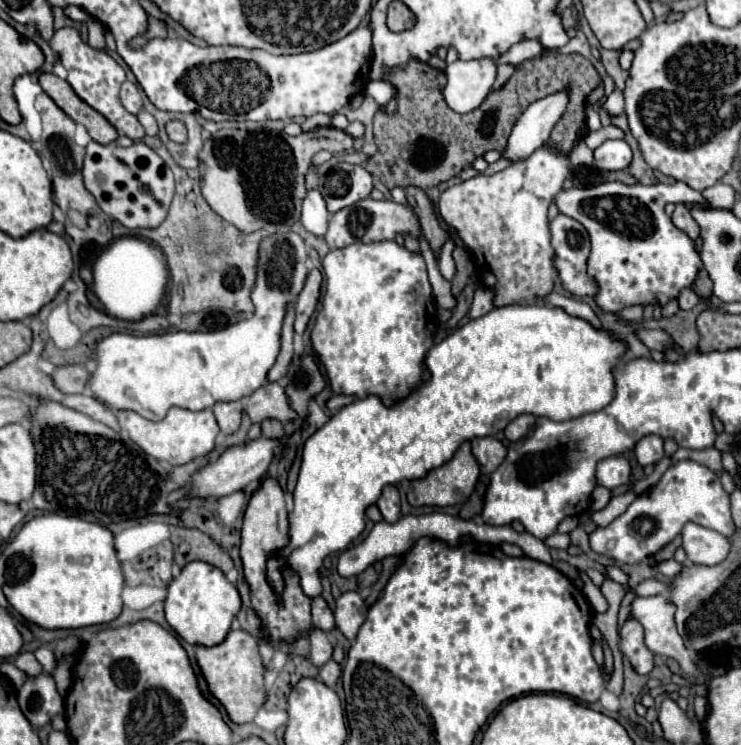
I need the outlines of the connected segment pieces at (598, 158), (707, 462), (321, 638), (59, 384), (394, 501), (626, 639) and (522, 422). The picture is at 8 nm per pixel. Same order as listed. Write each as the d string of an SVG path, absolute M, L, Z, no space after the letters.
M606 140L594 150L594 166L604 172L626 170L632 162L632 150L624 140Z
M678 448L678 452L672 456L674 462L686 460L686 458L692 458L692 460L696 460L696 462L700 462L700 464L712 468L714 472L720 472L720 470L722 470L722 454L720 454L720 450L716 450L716 448L706 448L706 450L700 450L700 452L698 452L698 450Z
M314 628L310 632L310 660L314 666L322 666L332 658L332 642L328 640L328 634L320 628Z
M60 366L52 374L52 382L64 394L80 394L88 380L88 370L82 366Z
M388 486L384 488L380 500L376 502L376 506L380 508L382 516L386 522L396 522L400 518L400 494L396 490L396 486Z
M626 620L620 628L620 650L628 656L632 668L638 674L650 674L654 668L654 656L644 644L644 628L636 620Z
M520 414L520 416L516 416L516 418L506 426L504 434L506 434L506 438L508 438L510 442L516 442L516 440L520 440L520 438L530 430L532 424L534 424L534 416L532 416L532 414Z

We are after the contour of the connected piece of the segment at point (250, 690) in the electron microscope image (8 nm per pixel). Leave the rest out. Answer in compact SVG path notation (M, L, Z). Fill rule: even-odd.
M232 630L222 644L212 648L198 646L196 648L198 668L208 684L210 694L226 708L228 718L234 724L252 722L260 706L266 702L264 692L264 666L258 654L258 642L244 630Z

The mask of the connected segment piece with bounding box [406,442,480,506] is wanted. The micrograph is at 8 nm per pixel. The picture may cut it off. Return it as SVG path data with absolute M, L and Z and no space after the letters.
M462 442L462 446L456 450L454 458L440 468L434 468L428 472L426 478L414 480L408 486L406 498L410 506L454 506L454 504L464 504L470 494L474 492L474 486L480 476L480 466L476 458L470 452L470 442Z

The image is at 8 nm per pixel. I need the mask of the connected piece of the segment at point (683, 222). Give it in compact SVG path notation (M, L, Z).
M676 204L676 210L672 214L672 222L676 228L686 232L692 240L696 240L700 236L700 226L696 224L696 220L692 218L692 214L688 212L688 208L684 204Z

